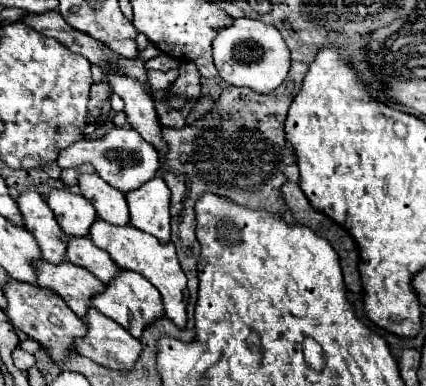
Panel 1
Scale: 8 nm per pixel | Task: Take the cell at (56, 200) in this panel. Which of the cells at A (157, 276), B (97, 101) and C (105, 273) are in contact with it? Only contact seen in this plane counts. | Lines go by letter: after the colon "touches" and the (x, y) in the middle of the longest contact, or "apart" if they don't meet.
A: touches (90, 226)
B: apart
C: touches (78, 236)

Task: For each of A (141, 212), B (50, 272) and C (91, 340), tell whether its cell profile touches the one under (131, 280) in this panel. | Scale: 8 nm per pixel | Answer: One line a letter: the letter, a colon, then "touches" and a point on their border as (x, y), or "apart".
A: apart
B: touches (95, 293)
C: touches (115, 321)

